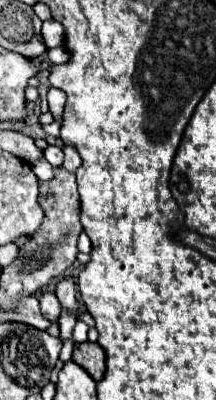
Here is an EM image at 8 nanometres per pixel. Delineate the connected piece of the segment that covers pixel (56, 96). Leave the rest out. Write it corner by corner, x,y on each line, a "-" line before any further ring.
51,87
47,93
47,101
49,101
49,111
53,113
53,117
59,121
63,117
63,105
65,105
65,93

